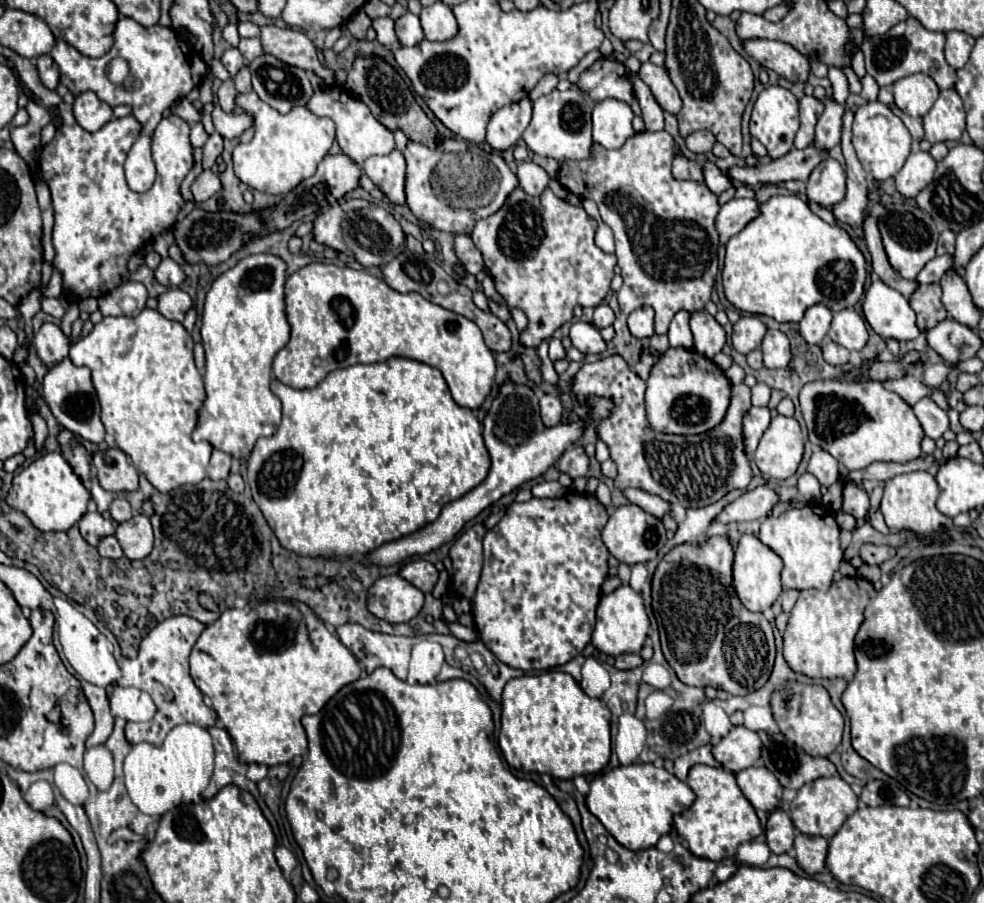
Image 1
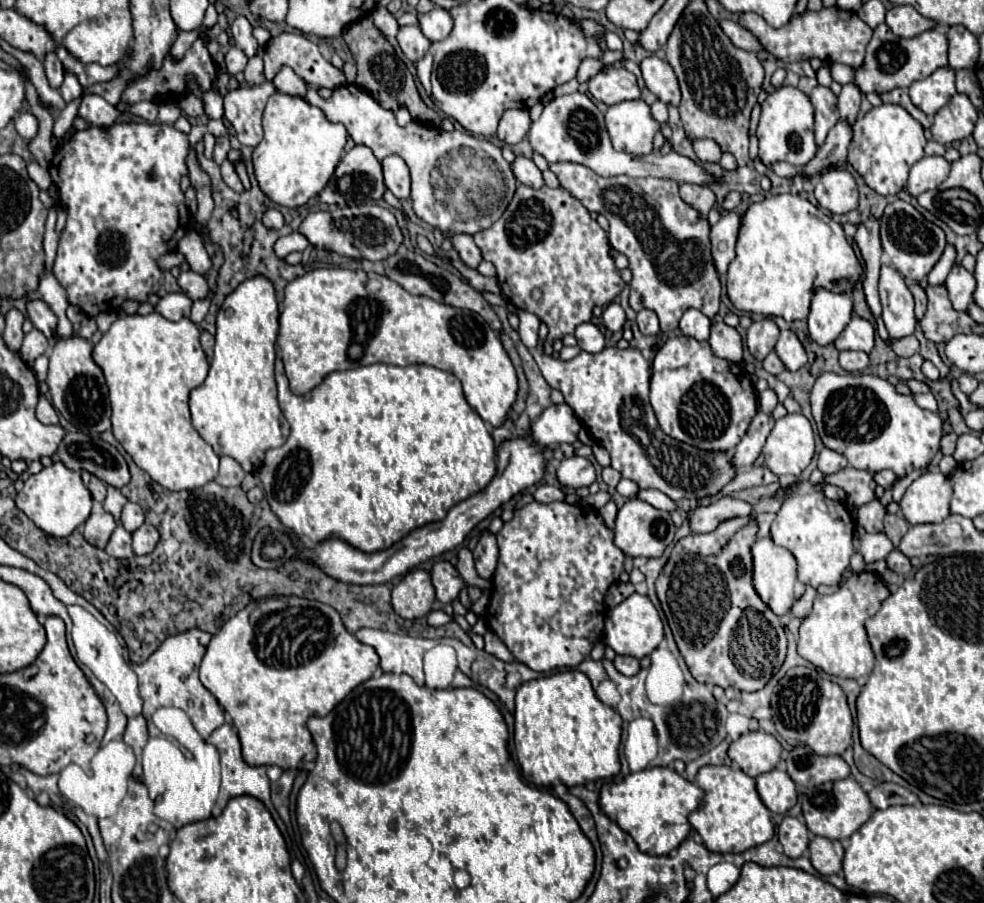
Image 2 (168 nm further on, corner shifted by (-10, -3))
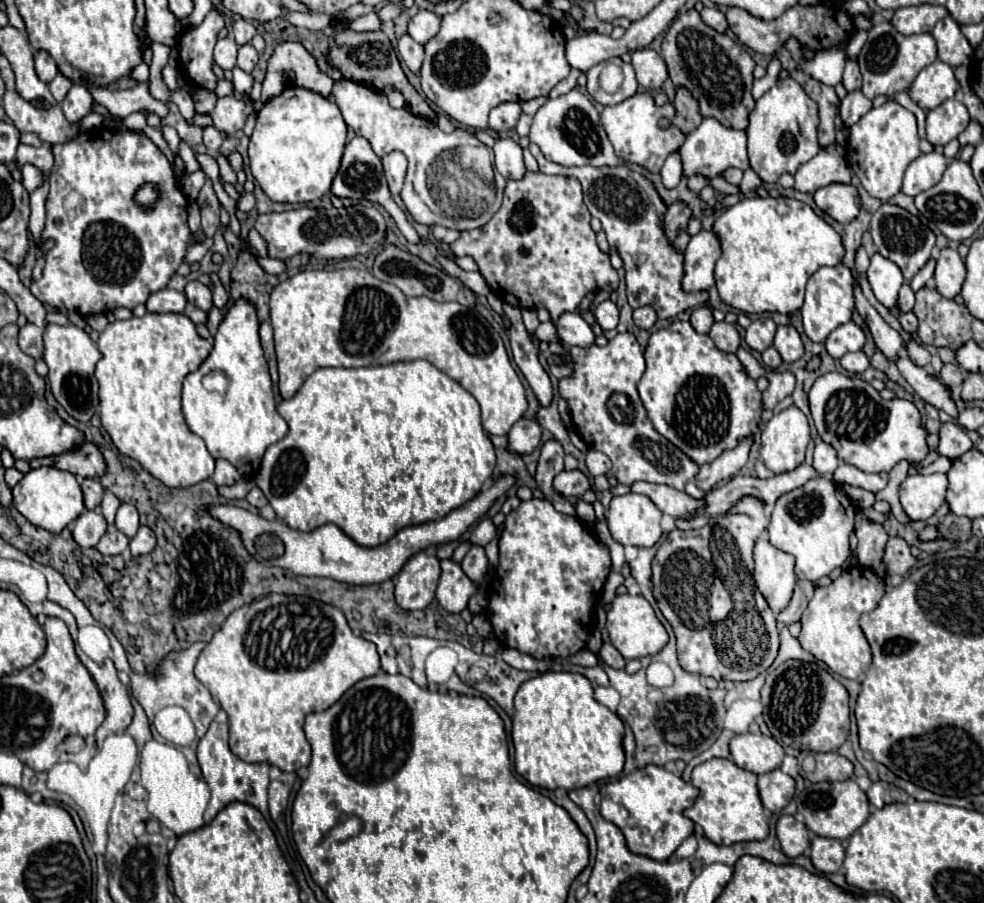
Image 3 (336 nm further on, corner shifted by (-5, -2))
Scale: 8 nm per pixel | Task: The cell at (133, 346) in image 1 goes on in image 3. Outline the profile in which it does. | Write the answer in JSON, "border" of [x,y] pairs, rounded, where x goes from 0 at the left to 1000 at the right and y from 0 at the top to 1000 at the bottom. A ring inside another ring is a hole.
{"border":[[[148,348],[144,352],[120,354],[110,359],[108,365],[102,368],[100,388],[104,392],[98,403],[104,472],[114,483],[118,496],[144,514],[157,529],[173,536],[173,540],[189,540],[211,532],[217,523],[217,507],[213,505],[213,501],[209,501],[209,492],[205,492],[205,485],[193,478],[183,450],[185,421],[189,419],[189,414],[201,410],[201,405],[215,390],[215,381],[209,374],[201,372],[197,357],[187,348]]]}

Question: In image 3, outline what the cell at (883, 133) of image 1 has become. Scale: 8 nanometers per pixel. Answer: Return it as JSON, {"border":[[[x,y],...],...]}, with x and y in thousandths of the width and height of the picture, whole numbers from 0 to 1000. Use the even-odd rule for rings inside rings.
{"border":[[[900,113],[894,120],[886,120],[864,142],[864,155],[860,162],[862,182],[874,197],[878,210],[896,224],[915,213],[921,184],[935,171],[931,131],[913,113]]]}

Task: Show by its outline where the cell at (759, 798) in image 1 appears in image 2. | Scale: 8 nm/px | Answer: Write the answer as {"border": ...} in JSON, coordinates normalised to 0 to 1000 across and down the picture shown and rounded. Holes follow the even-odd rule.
{"border":[[[786,852],[771,858],[767,865],[769,878],[782,898],[798,903],[810,889],[808,867],[804,865],[804,860],[800,860],[798,854]]]}

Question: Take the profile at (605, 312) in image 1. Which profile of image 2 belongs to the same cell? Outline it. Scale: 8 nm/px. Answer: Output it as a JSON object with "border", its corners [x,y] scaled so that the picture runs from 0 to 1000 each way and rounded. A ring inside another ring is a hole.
{"border":[[[619,336],[615,342],[613,342],[613,360],[619,364],[619,367],[631,367],[633,360],[635,360],[635,344],[631,342],[629,336]]]}

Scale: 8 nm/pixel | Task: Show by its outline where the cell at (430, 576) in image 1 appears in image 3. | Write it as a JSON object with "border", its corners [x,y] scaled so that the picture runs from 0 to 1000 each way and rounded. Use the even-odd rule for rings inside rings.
{"border":[[[449,620],[449,638],[443,653],[443,664],[453,678],[467,680],[476,671],[478,660],[482,660],[488,653],[492,653],[492,649],[480,645],[470,633],[467,625],[459,620]]]}

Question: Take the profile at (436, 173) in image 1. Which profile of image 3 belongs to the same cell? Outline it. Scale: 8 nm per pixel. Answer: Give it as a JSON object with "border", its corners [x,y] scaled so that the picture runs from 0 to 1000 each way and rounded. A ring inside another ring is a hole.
{"border":[[[358,89],[341,91],[336,104],[341,109],[341,115],[343,115],[352,137],[356,142],[360,142],[360,146],[364,151],[370,151],[384,173],[390,173],[398,166],[407,166],[413,171],[415,193],[413,193],[413,206],[409,208],[407,219],[423,246],[433,248],[433,250],[447,248],[447,250],[453,250],[459,255],[482,255],[482,252],[488,252],[490,248],[494,248],[506,235],[506,230],[510,226],[514,199],[502,186],[500,164],[492,162],[478,146],[463,144],[459,148],[453,148],[443,137],[439,137],[435,131],[421,128],[415,120],[398,120],[390,104],[380,102],[374,95],[358,91]]]}

